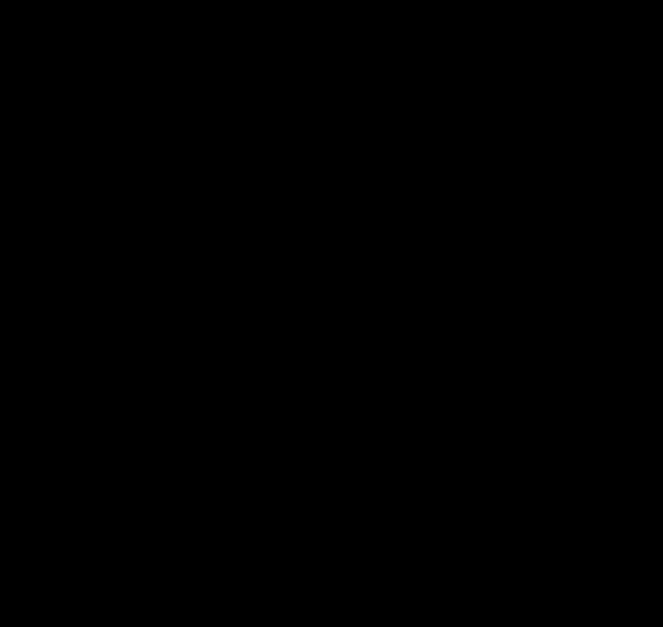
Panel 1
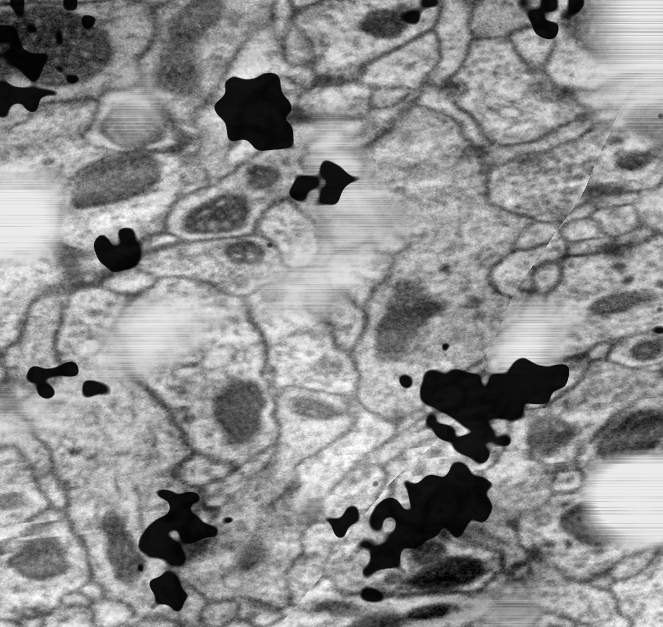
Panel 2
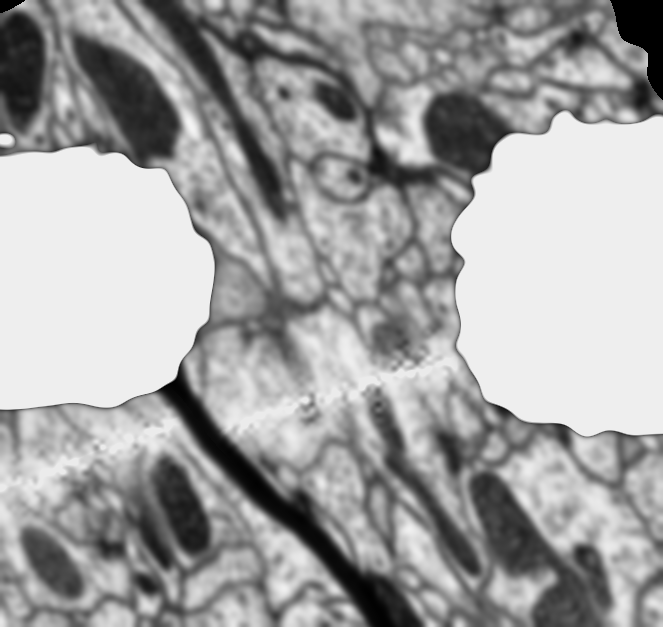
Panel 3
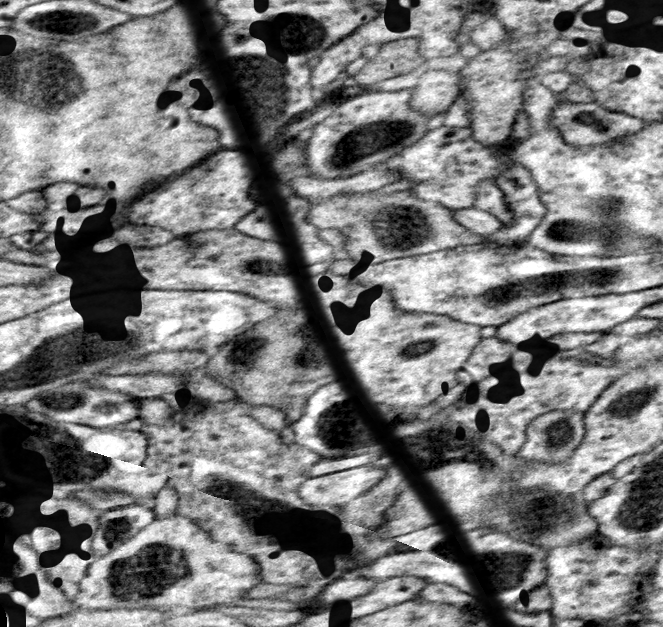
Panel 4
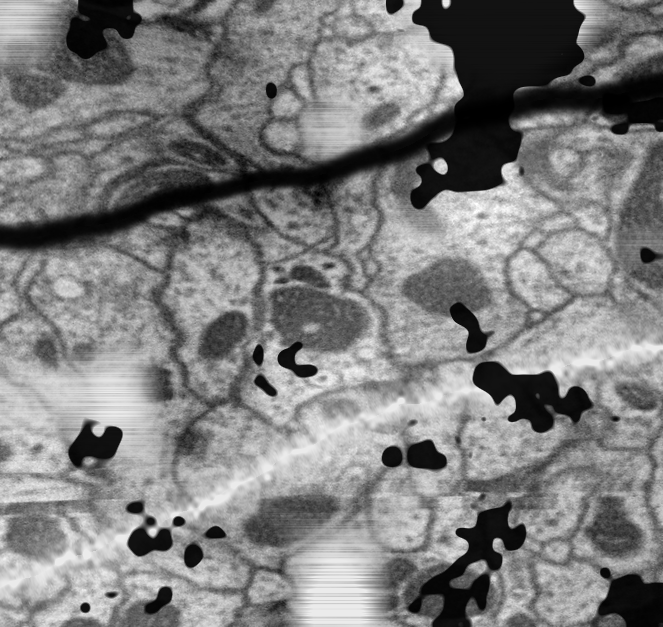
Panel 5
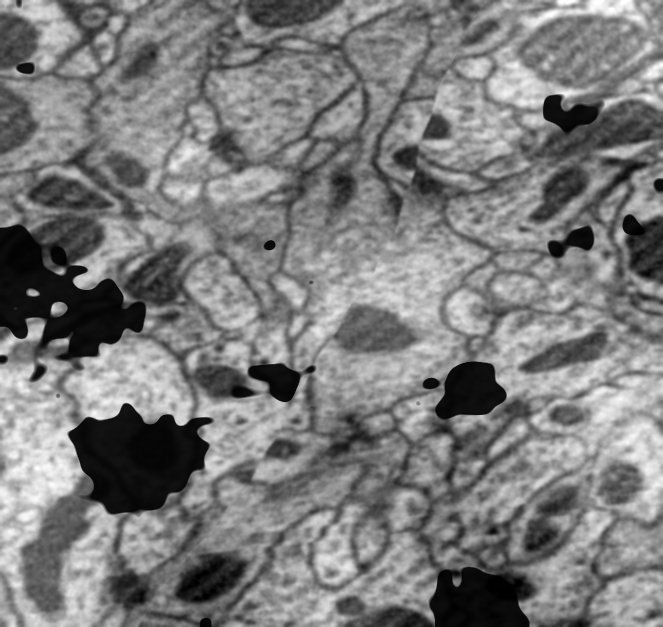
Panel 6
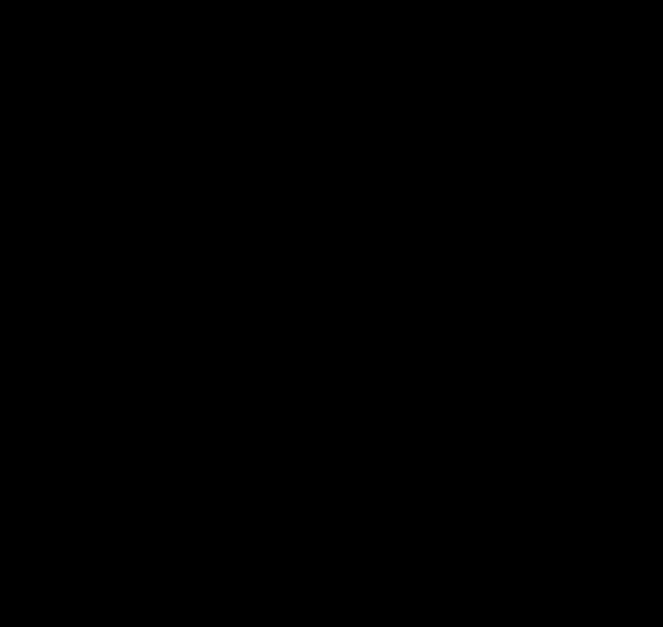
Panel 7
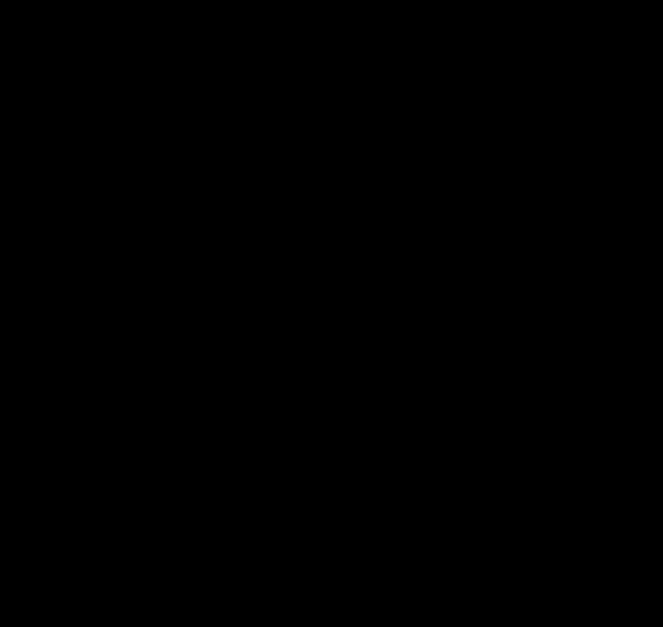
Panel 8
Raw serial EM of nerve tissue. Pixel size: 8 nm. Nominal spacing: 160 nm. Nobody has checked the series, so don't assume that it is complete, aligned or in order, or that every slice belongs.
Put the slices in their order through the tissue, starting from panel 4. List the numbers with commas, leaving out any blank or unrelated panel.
4, 3, 5, 6, 2

